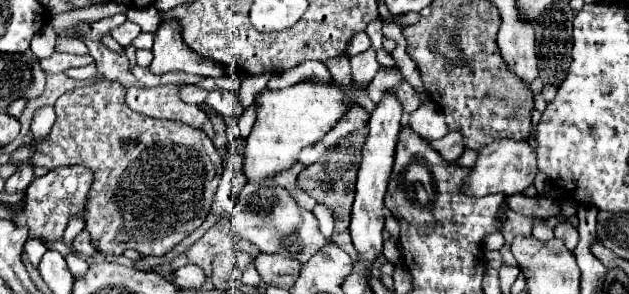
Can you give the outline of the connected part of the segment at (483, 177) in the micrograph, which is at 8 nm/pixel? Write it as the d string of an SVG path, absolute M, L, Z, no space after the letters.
M501 139L493 141L491 145L485 145L477 151L477 161L473 163L469 175L461 183L461 191L471 197L485 197L491 193L503 193L513 195L525 191L537 173L537 155L529 147L527 141L513 141L513 139Z

